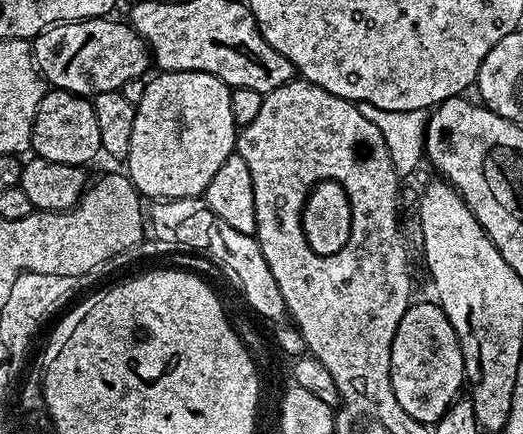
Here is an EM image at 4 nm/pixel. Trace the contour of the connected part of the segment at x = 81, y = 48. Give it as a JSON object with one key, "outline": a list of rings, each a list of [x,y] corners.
{"outline":[[[92,17],[88,21],[65,21],[62,25],[52,25],[50,28],[44,30],[43,33],[37,35],[37,37],[31,42],[32,56],[36,62],[37,69],[40,70],[41,77],[45,82],[53,89],[65,89],[71,93],[77,93],[80,97],[87,97],[89,99],[96,96],[98,93],[105,93],[106,91],[118,91],[122,87],[122,83],[126,83],[126,79],[134,79],[135,77],[144,77],[147,74],[149,65],[150,69],[150,54],[148,51],[148,45],[141,37],[133,31],[132,26],[125,23],[123,20],[112,21],[108,17]]]}

